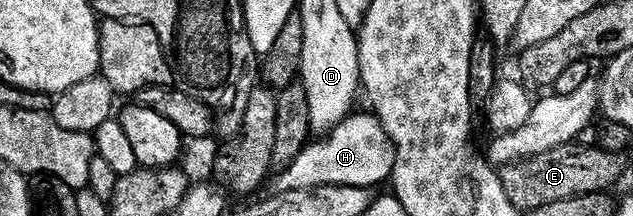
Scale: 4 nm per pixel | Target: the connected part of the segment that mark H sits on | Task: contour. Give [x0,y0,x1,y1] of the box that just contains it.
[273,112,395,194]

